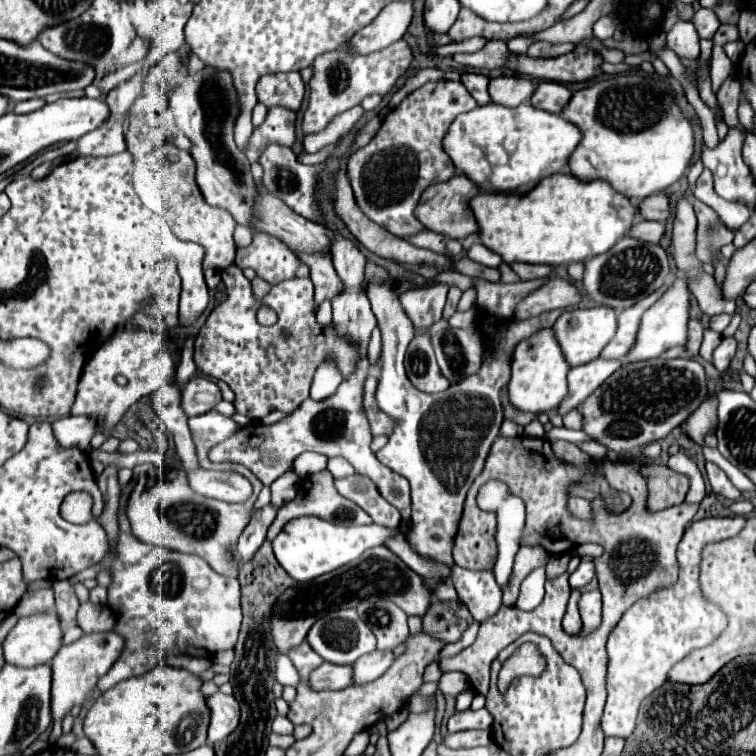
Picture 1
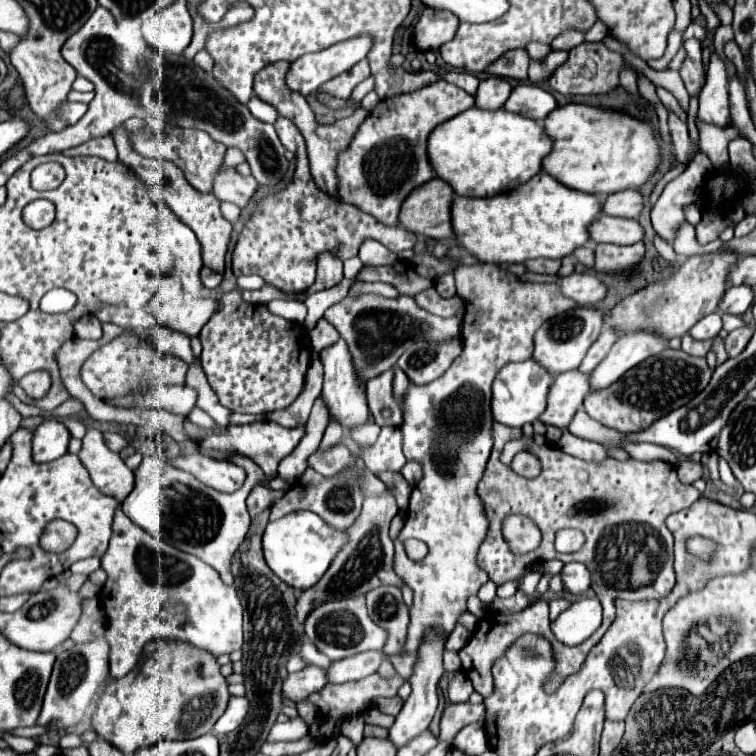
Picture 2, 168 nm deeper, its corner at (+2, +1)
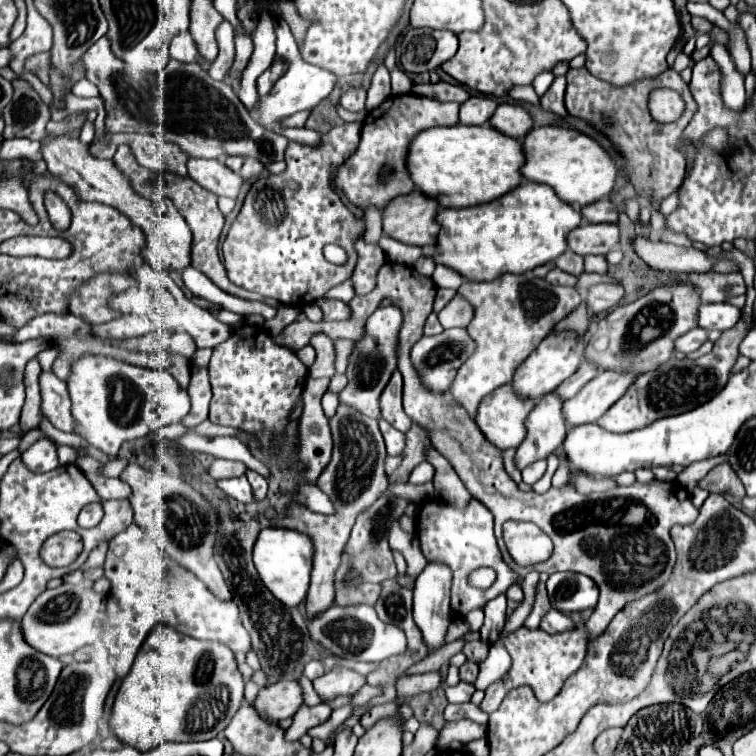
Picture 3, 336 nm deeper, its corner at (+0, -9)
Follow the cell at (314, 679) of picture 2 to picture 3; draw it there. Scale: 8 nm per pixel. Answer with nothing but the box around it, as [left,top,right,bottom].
[252,680,302,720]

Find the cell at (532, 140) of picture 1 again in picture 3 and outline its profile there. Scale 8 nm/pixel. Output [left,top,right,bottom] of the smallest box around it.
[406,124,522,208]

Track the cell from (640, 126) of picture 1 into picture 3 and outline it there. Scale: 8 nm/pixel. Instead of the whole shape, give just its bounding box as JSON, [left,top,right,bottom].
[520,126,616,206]

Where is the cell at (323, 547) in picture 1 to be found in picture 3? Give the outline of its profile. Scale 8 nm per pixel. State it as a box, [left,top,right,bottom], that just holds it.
[254,528,312,606]

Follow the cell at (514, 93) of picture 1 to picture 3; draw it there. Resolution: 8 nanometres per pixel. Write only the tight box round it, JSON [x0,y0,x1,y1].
[460,96,496,126]

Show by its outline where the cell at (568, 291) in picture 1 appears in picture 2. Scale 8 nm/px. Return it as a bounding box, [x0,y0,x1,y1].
[560,272,606,306]

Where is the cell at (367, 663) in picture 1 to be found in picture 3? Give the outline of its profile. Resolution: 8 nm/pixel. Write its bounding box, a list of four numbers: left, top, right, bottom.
[314,666,366,700]

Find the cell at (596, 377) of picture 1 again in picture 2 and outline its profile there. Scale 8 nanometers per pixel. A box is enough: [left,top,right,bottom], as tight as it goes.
[540,370,590,428]

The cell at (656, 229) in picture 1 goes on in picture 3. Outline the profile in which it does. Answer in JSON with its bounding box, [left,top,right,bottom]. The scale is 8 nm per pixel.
[568,222,618,254]

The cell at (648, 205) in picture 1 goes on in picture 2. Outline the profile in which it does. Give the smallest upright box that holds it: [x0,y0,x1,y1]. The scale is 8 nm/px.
[604,190,644,218]

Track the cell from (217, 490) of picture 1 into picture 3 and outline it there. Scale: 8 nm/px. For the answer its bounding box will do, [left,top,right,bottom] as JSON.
[218,476,254,504]

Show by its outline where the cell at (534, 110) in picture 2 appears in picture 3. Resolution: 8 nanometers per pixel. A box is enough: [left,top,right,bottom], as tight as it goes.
[490,104,532,138]

